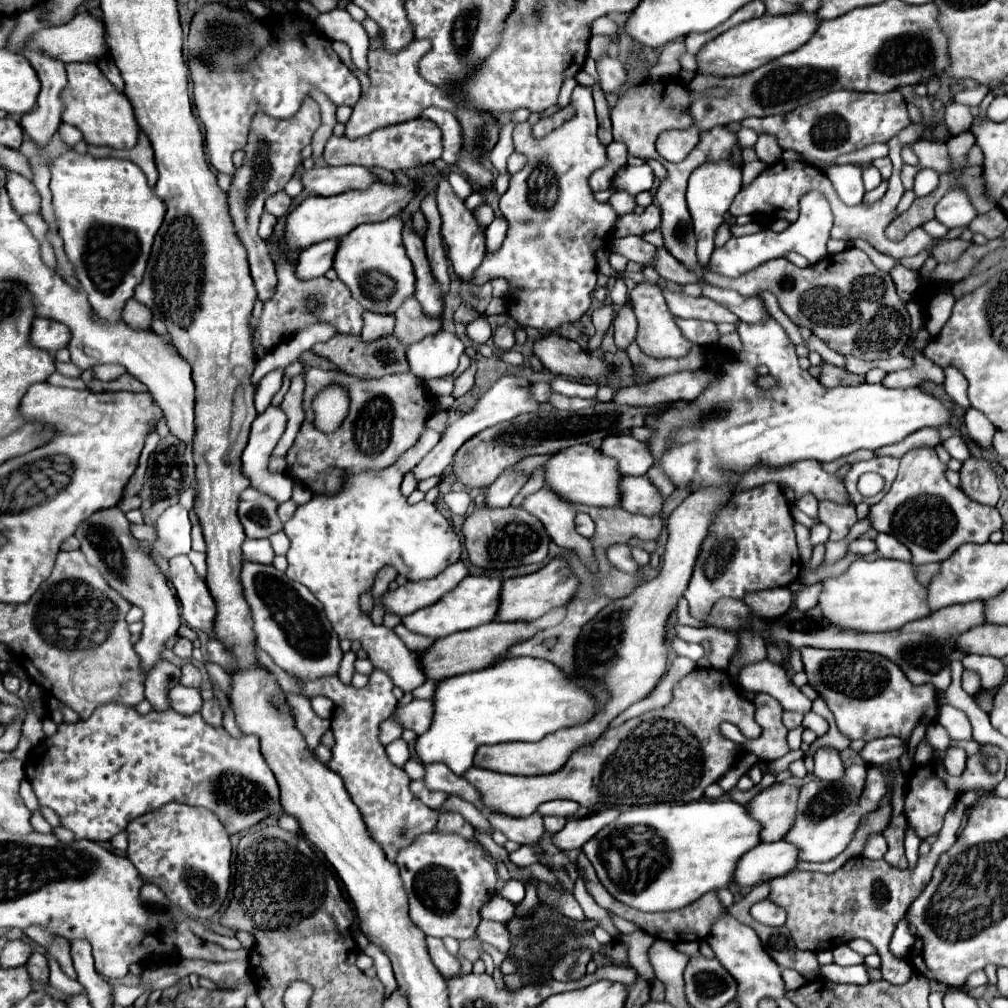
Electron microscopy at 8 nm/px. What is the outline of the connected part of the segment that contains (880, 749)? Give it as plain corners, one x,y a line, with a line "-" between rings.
882,737
882,739
874,739
874,741
868,741
860,751
858,755
876,765
876,763
886,763
886,761
894,761
902,755
904,747
902,747
902,741
898,737

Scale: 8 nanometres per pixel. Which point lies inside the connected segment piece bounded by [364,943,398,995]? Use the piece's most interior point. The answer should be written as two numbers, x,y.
383,968

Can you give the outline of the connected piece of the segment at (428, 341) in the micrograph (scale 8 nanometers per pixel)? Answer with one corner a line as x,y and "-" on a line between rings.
444,329
436,335
428,335
418,343
412,343
406,351
410,371
420,379
438,379
452,375
458,367
458,359
464,353
464,343

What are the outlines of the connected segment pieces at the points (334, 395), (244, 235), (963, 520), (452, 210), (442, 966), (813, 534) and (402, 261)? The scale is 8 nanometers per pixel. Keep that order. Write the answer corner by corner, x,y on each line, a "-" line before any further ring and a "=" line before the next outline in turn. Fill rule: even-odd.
332,385
326,387
324,393
314,397
314,413
316,427
322,431
334,431
348,413
348,395
342,387
=
306,99
300,111
292,119
270,119
262,113
258,113
252,121
252,129
248,135
248,143
244,147
244,165
236,171
232,187
228,191
230,199
230,215
236,225
236,233
242,239
246,251
248,251
248,263
250,273
258,291
260,301
270,301
276,293
276,271
274,261
270,259
268,245
258,235
258,221
264,211
264,201
284,189
288,179
292,177
296,165
300,165
300,151
310,143
314,131
320,127
320,107
314,99
=
932,447
910,449
900,459
894,487
870,509
872,527
904,543
912,553
914,565
944,561
962,543
986,543
990,533
1002,527
1002,517
996,507
970,501
960,489
946,481
944,471
946,465
938,461
=
442,175
438,181
438,211
442,215
442,237
444,243
448,245
448,261
456,273
456,277
462,283
470,283
474,277
474,271
480,267
484,259
484,229
478,227
476,219
472,217
472,211
464,207
464,201
454,195
450,189
446,177
=
426,937
426,943
428,943
428,951
430,951
430,957
432,957
434,965
438,967
438,971
440,971
446,979
452,979
452,977
460,975
460,961
446,951
442,939
=
816,523
812,529
810,529
810,541
812,545
818,545
818,543
826,543
828,541
828,535
830,535
830,529
822,523
=
400,217
364,223
338,241
332,267
338,273
338,279
348,285
352,297
368,311
394,313
402,301
414,293
414,271
402,243
402,225
-
384,265
388,265
388,269

